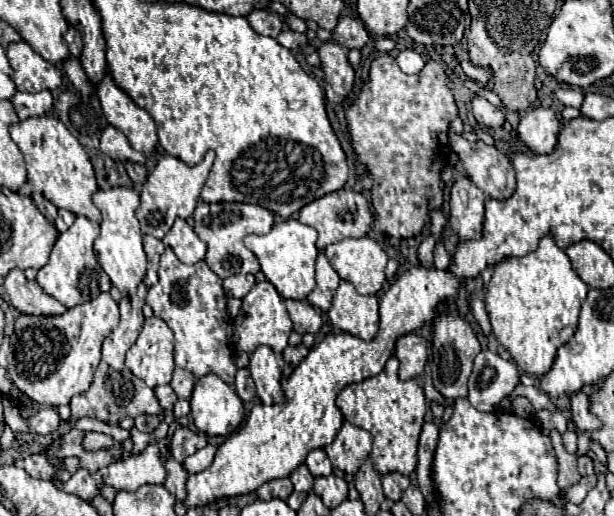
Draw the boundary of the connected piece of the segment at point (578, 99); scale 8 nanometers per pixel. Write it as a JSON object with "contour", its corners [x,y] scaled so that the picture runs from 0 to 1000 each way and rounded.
{"contour":[[[910,171],[904,178],[904,186],[914,194],[914,202],[920,205],[933,205],[933,209],[946,209],[953,186],[946,174],[936,174],[936,171]]]}

